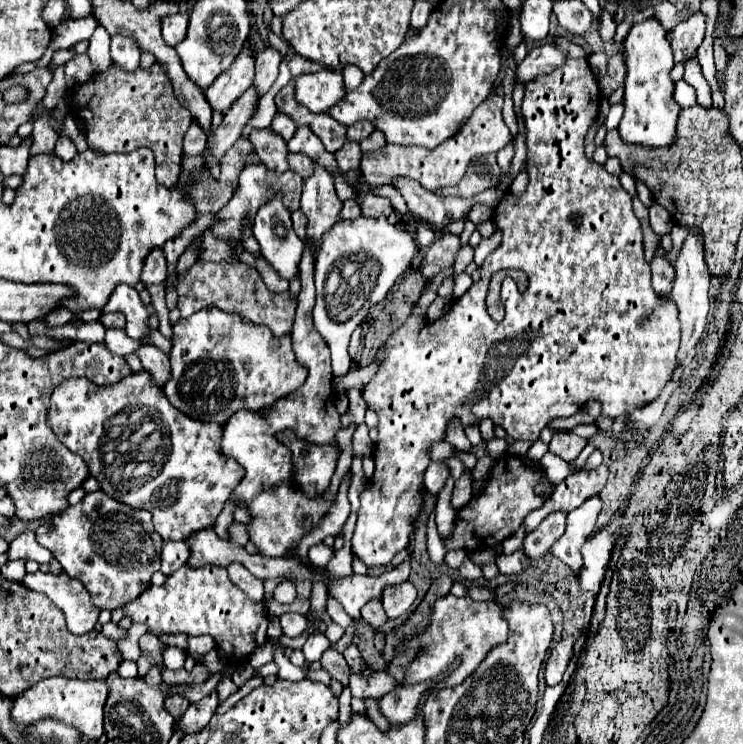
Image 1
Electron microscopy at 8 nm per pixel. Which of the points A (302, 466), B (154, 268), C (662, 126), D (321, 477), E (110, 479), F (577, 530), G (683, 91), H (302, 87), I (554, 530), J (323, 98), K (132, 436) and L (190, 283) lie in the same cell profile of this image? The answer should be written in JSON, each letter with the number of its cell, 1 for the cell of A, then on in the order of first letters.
{"A":1,"B":2,"C":3,"D":1,"E":4,"F":5,"G":6,"H":7,"I":8,"J":7,"K":4,"L":9}

